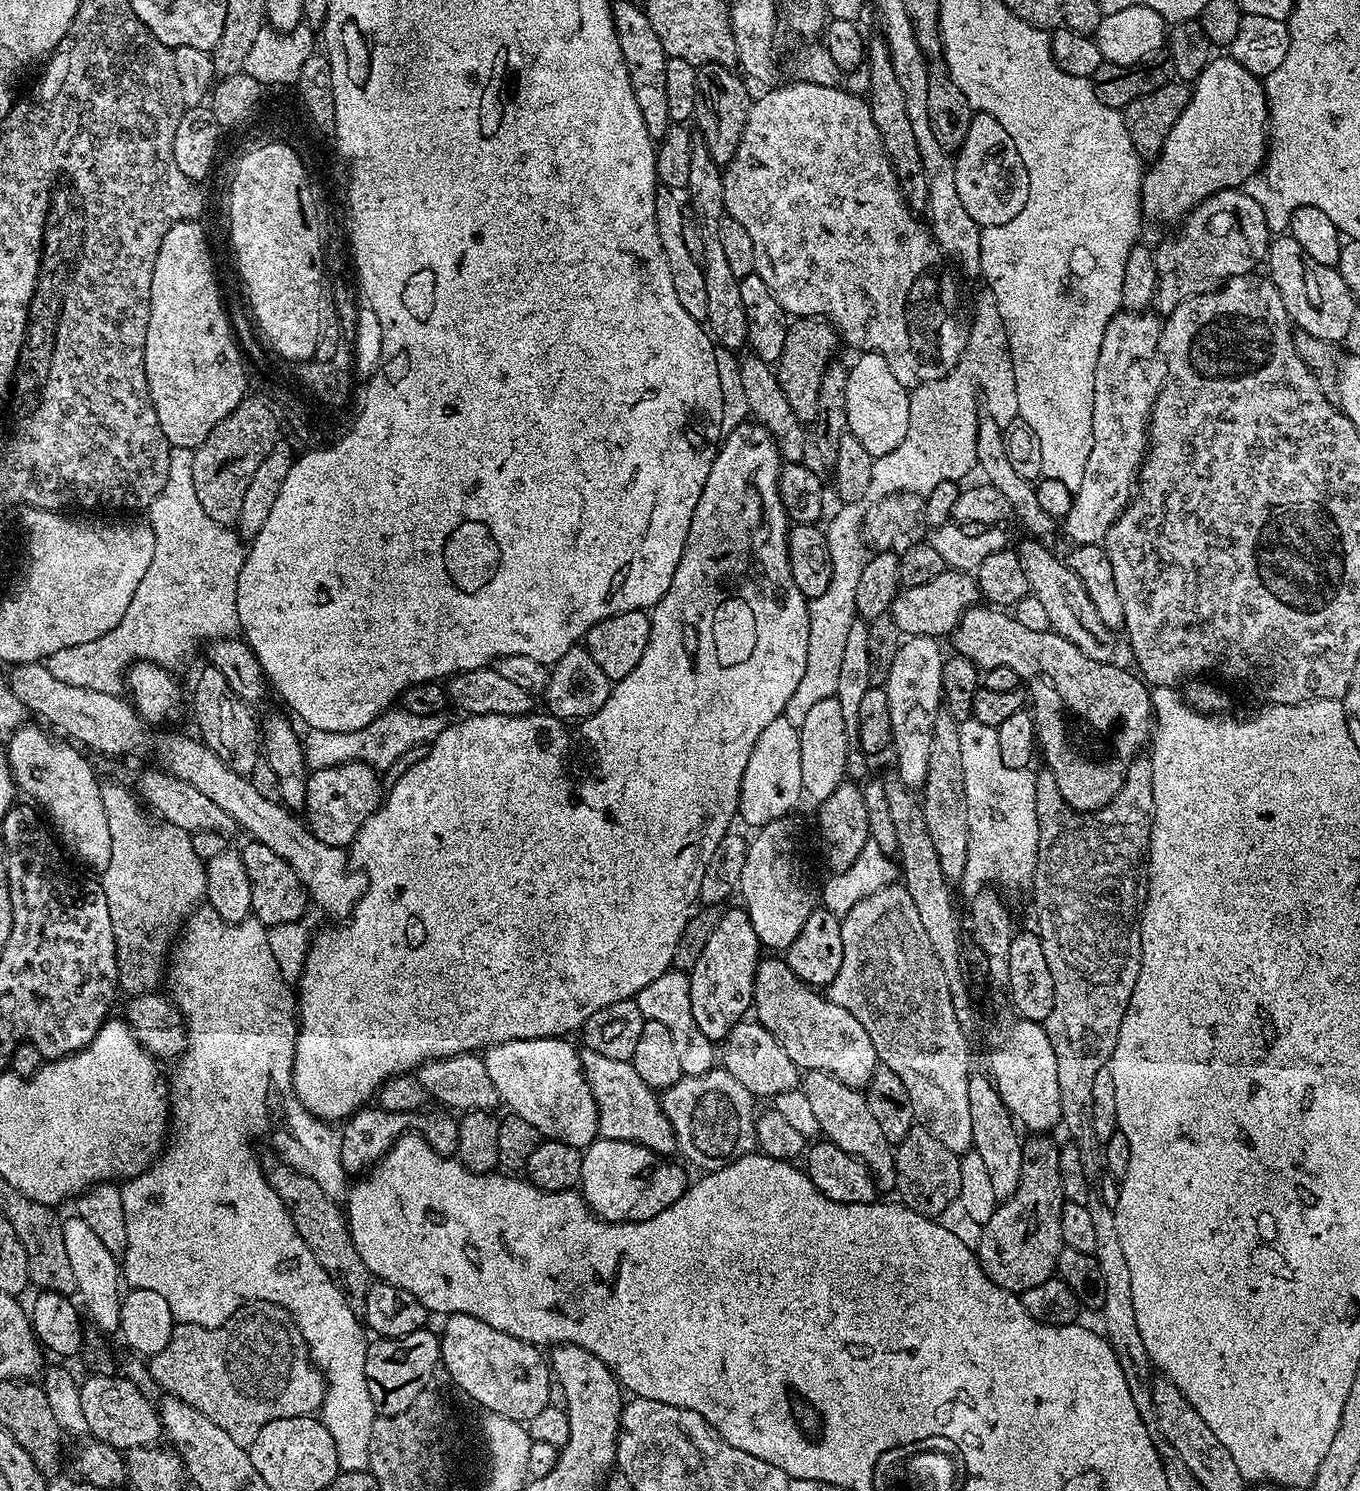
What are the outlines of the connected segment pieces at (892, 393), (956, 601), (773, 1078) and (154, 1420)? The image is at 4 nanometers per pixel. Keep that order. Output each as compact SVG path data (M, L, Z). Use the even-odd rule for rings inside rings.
M865 352L857 355L856 365L848 369L846 386L846 414L848 415L848 432L866 446L871 456L890 454L906 438L906 426L910 422L910 392L898 378L894 378L886 358L877 352Z
M946 570L938 574L938 578L930 582L922 582L922 586L901 587L892 598L890 617L892 616L897 630L904 632L905 637L935 636L942 638L953 631L963 613L975 605L977 600L976 582L969 573Z
M752 1018L741 1020L728 1031L722 1044L722 1067L756 1098L775 1098L783 1092L795 1092L802 1080L801 1069L786 1054L776 1036Z
M89 1375L88 1381L80 1384L80 1402L82 1414L86 1414L88 1432L99 1443L112 1448L127 1450L129 1448L146 1448L161 1439L162 1429L158 1408L143 1396L141 1385L133 1384L127 1378Z

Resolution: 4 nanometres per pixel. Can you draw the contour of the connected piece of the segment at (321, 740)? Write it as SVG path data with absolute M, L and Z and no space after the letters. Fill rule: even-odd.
M391 708L370 722L360 731L334 733L317 728L308 728L302 736L304 760L311 771L333 768L334 765L362 761L378 770L390 767L398 758L421 745L430 745L448 728L447 713L416 715L403 708Z

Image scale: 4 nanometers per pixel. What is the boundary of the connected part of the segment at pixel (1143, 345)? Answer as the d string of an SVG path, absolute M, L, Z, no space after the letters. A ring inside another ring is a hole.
M1121 310L1106 326L1098 366L1094 370L1094 434L1090 458L1086 458L1086 474L1082 476L1080 491L1072 497L1070 514L1062 521L1062 532L1072 539L1073 545L1101 543L1110 526L1115 524L1133 499L1140 465L1146 455L1152 401L1166 383L1160 355L1161 327L1161 317L1152 310Z

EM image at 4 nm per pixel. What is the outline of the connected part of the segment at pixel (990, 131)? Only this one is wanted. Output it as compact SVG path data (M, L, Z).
M975 113L972 117L970 129L967 130L966 140L954 160L955 182L961 196L962 206L970 218L981 228L1006 225L1012 223L1018 214L1027 211L1029 202L1029 175L1025 162L1006 130L992 115Z

